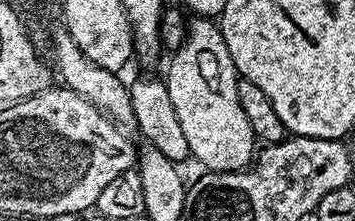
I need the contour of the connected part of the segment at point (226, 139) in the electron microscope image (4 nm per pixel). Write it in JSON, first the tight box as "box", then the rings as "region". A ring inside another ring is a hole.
{"box":[164,18,256,173],"region":[[[195,18],[193,22],[179,50],[168,59],[170,68],[164,74],[168,97],[176,111],[176,121],[184,129],[191,156],[198,158],[210,173],[241,171],[250,166],[256,154],[256,140],[252,125],[248,125],[240,109],[240,76],[224,45],[221,26],[214,19]]]}

